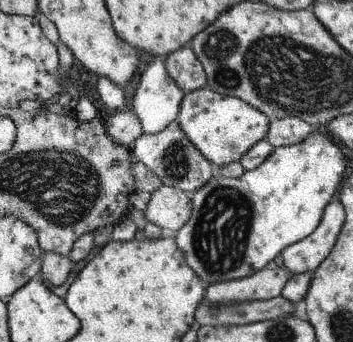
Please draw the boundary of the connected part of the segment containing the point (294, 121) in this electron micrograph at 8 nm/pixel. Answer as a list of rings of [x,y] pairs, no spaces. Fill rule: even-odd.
[[[286,116],[269,123],[266,139],[274,148],[300,143],[313,128],[307,121],[296,116]]]

